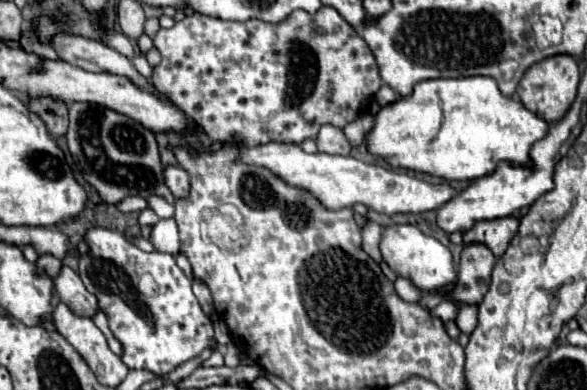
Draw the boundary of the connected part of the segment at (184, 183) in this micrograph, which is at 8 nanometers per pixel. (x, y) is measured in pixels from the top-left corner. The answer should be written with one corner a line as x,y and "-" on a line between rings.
167,166
165,168
165,182
175,198
185,198
189,194
189,172
181,166

